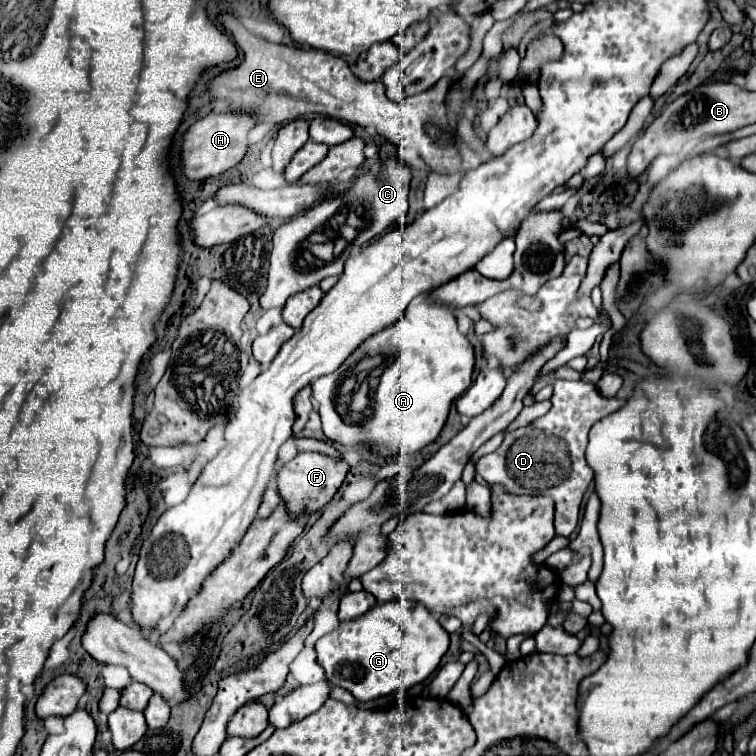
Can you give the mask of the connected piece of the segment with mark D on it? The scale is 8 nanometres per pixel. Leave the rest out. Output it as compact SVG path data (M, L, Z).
M556 379L552 383L552 391L552 409L544 417L534 419L530 425L504 435L502 445L476 463L476 473L482 475L488 485L502 485L512 495L544 493L552 497L556 503L556 535L568 537L578 523L584 491L594 479L594 471L586 461L588 431L596 421L624 407L626 401L620 397L600 395L596 385L588 381Z

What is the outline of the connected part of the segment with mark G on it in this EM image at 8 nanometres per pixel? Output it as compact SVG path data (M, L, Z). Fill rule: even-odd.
M366 591L346 593L338 609L338 617L344 621L340 631L316 641L318 663L324 667L326 679L350 691L358 701L372 701L426 681L440 665L450 643L450 635L422 605L406 599L374 605L376 599Z

